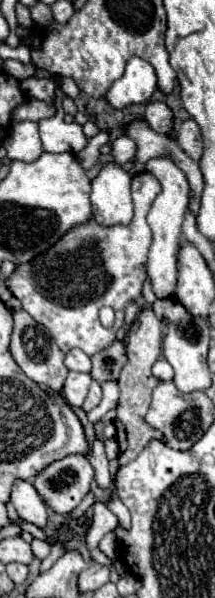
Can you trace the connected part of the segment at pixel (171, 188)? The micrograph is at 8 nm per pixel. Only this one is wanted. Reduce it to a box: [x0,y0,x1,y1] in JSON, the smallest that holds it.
[147,159,189,299]

